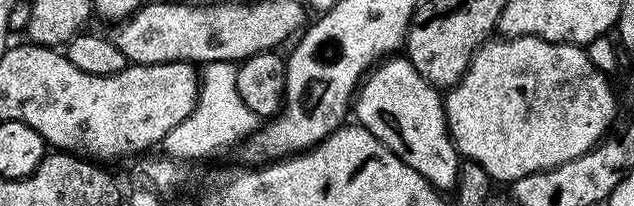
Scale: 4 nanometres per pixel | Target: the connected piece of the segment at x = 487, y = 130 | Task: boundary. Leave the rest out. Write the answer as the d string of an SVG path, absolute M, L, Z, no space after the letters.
M540 37L489 39L476 50L459 85L443 98L448 133L461 158L473 161L490 174L493 182L511 183L522 175L545 173L578 155L586 155L609 136L618 110L618 97L608 86L609 78L590 63L579 45L543 41Z

